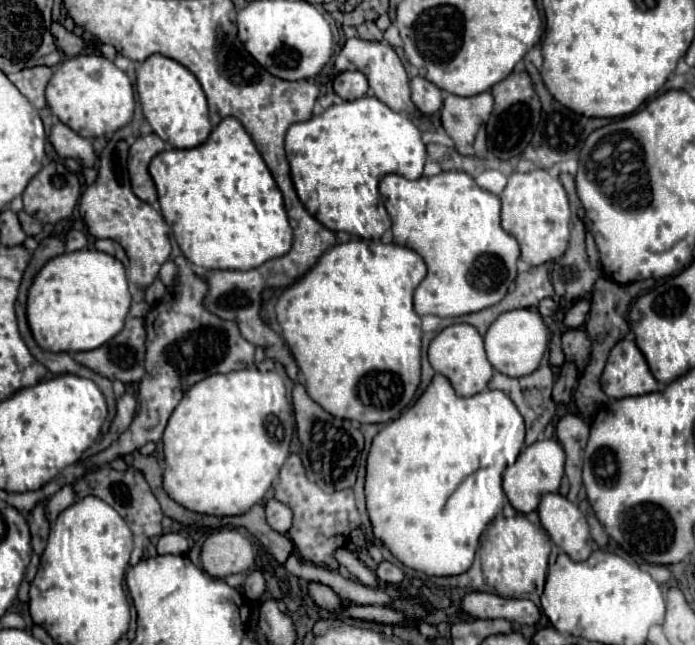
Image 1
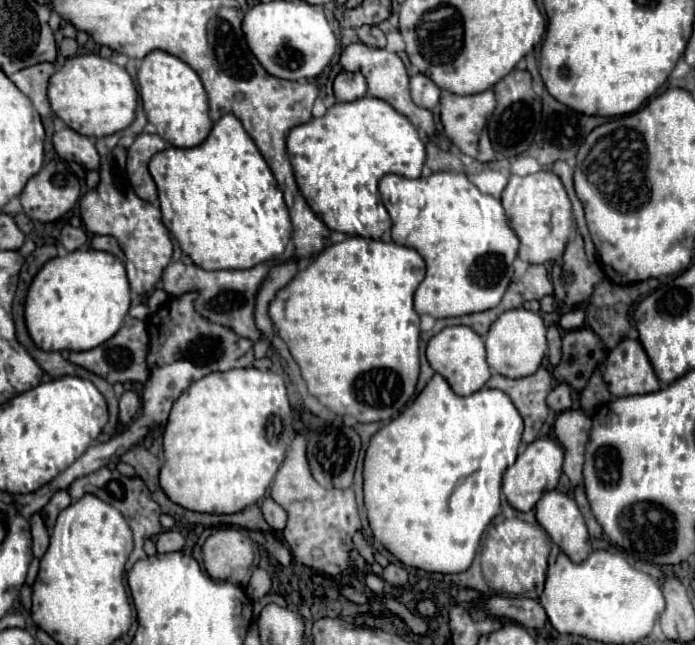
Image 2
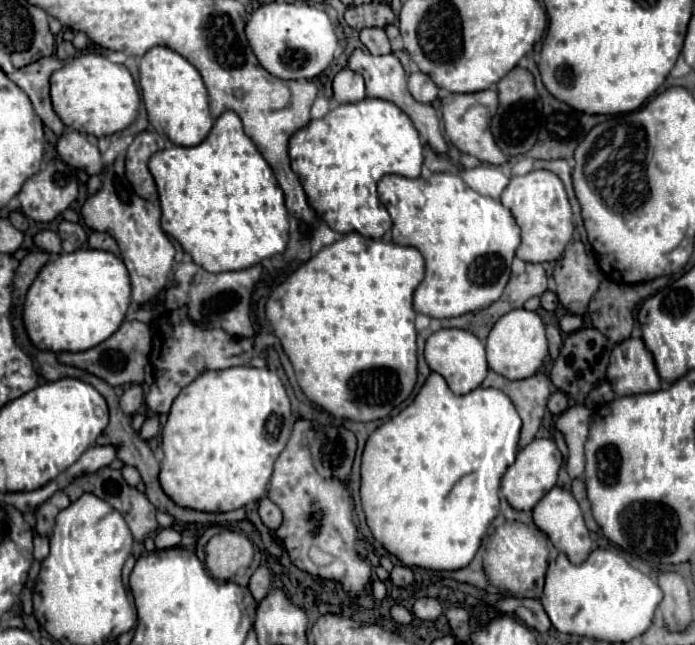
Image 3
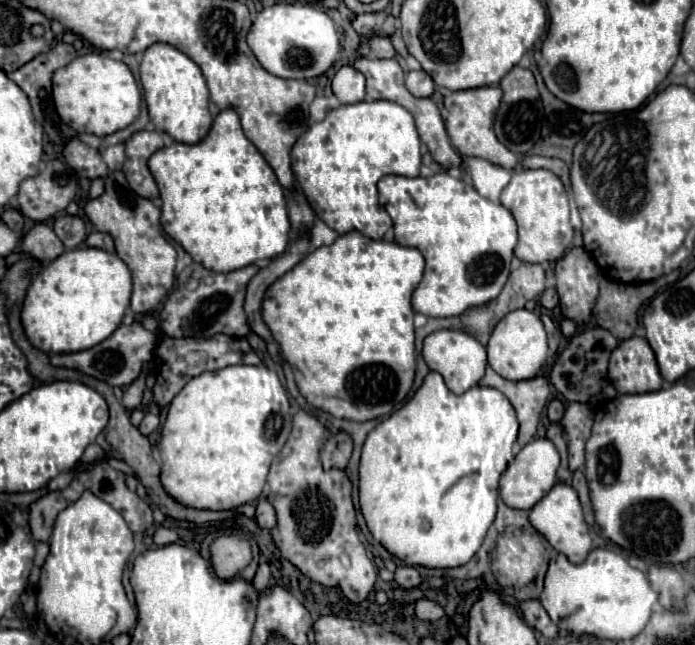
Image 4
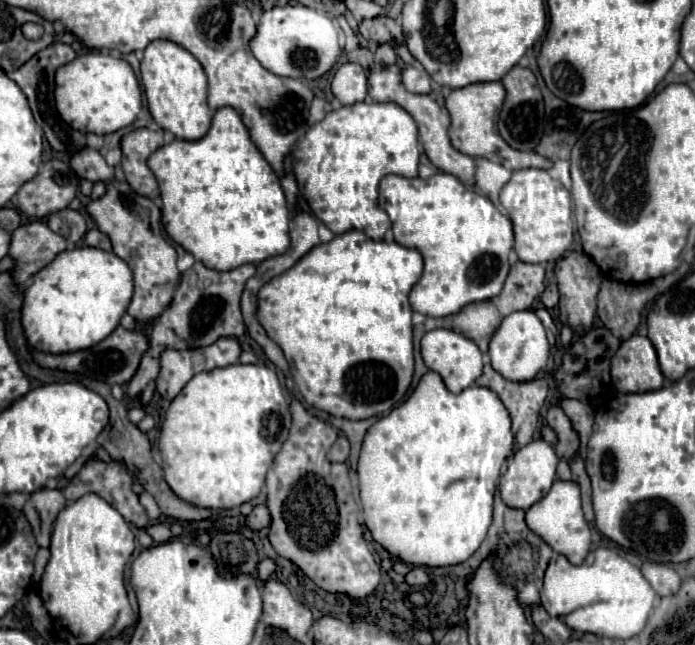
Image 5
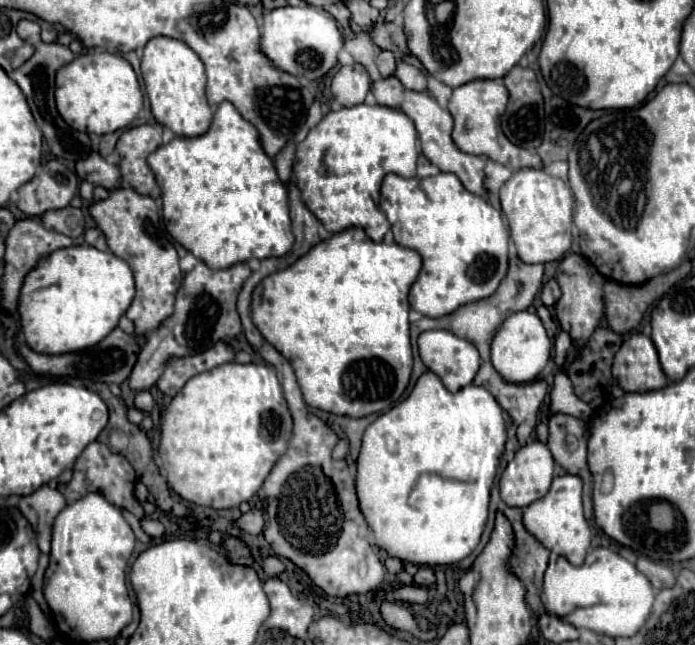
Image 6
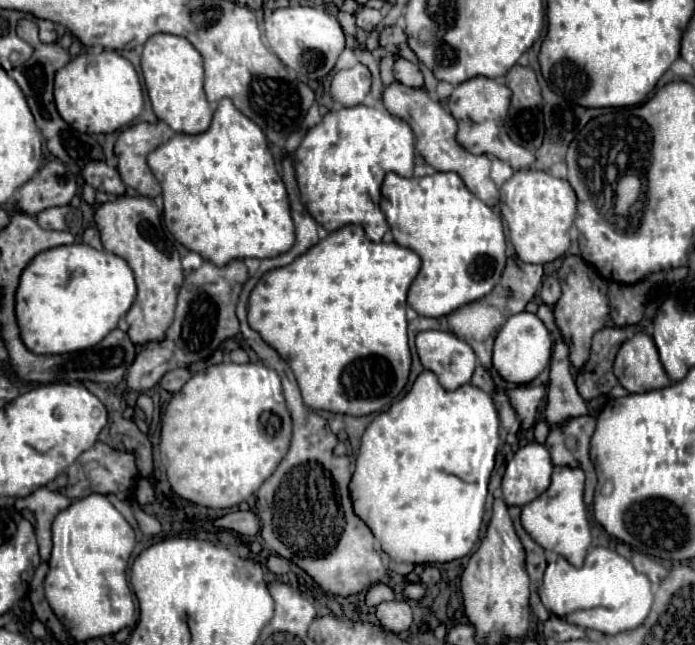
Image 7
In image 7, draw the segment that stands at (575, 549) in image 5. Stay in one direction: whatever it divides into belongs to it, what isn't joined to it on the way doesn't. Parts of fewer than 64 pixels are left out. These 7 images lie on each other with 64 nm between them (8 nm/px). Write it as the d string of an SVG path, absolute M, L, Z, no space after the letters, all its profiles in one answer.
M556 468L550 488L522 508L524 530L544 548L564 556L572 566L580 566L590 546L590 526L584 506L584 472L580 468Z

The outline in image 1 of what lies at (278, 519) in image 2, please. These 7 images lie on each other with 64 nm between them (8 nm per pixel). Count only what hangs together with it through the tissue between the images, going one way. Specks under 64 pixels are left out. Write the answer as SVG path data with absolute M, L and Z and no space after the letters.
M276 498L266 502L266 520L268 526L280 534L288 534L292 528L292 510L286 504L280 504Z

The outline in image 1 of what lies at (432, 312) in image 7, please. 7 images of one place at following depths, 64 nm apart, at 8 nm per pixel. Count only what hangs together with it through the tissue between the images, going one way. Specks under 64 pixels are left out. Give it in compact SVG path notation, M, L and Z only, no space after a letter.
M440 172L432 178L406 180L398 174L388 174L380 180L380 195L391 219L394 244L418 252L426 266L428 276L414 292L414 310L420 316L434 314L440 318L454 318L472 314L498 304L510 284L516 280L516 262L520 258L518 242L500 226L500 198L484 192L466 172Z

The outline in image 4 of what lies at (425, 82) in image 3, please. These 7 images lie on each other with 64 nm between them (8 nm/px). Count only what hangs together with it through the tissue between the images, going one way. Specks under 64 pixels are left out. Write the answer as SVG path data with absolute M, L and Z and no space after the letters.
M414 70L406 74L406 88L416 98L430 98L434 94L434 82L424 70Z

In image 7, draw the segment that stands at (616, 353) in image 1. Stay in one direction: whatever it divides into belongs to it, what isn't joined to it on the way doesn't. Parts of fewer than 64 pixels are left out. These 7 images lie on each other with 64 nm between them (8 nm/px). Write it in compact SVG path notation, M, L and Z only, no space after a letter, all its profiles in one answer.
M638 332L622 344L614 360L614 374L628 392L648 392L670 384L660 364L656 344L644 332Z

